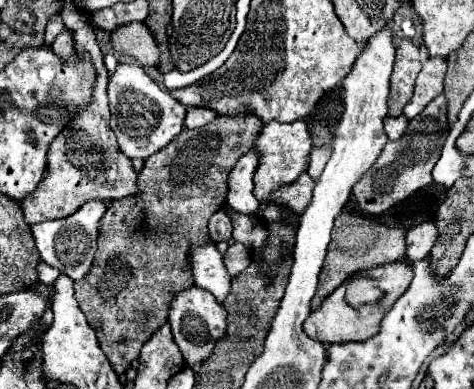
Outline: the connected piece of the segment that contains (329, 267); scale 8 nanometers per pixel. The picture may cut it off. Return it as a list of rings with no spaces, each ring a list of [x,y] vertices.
[[[341,213],[335,219],[335,229],[331,233],[331,243],[327,249],[327,257],[323,263],[323,269],[319,273],[319,287],[317,293],[311,301],[311,309],[319,309],[321,301],[333,293],[343,281],[347,281],[349,277],[367,271],[371,267],[377,265],[387,265],[387,263],[395,263],[395,261],[403,261],[405,257],[405,231],[403,229],[391,229],[385,227],[373,219],[361,217],[361,215],[353,215],[353,213]]]

